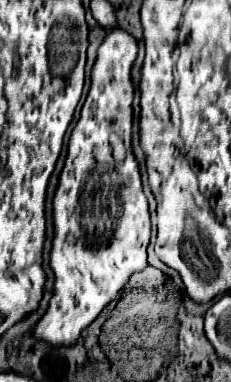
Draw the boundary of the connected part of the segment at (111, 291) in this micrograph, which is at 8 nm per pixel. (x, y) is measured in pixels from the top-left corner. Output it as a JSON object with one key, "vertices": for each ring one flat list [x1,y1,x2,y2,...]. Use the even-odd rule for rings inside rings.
{"vertices":[[115,27,107,31,103,43,97,49,97,59,91,71,89,95,83,103,81,117,71,131,67,145,67,157,59,175,57,191,53,197,53,247,51,247,51,271,55,275,53,297,49,299,45,315,31,327,35,339,59,345,73,345,85,327,93,323,99,313,117,297,129,277,147,267,147,245,151,237,151,221,147,209,147,197,141,189,141,175,131,151,131,121,133,121,133,83,131,67,137,57,137,41,123,29],[117,137,125,145,123,159,115,157,111,139]]}

